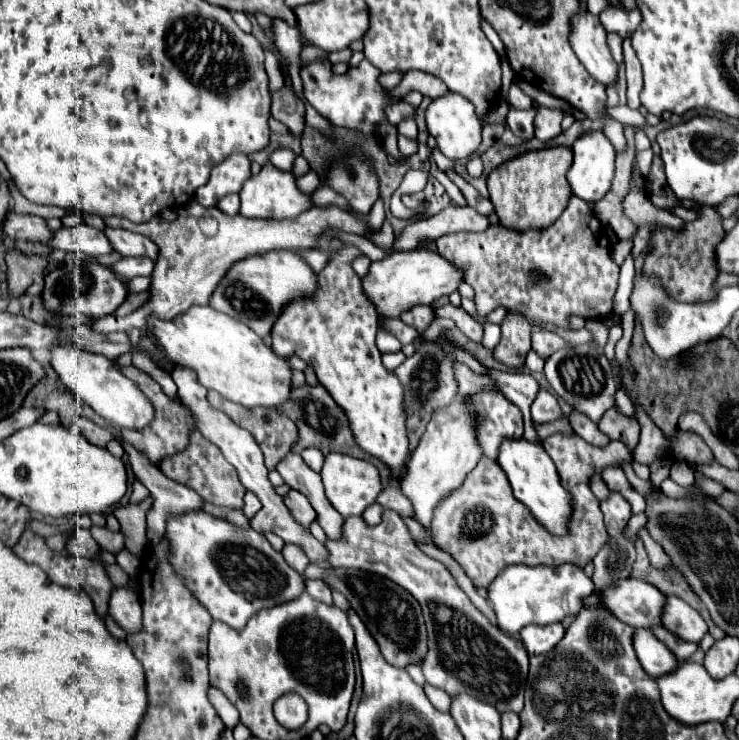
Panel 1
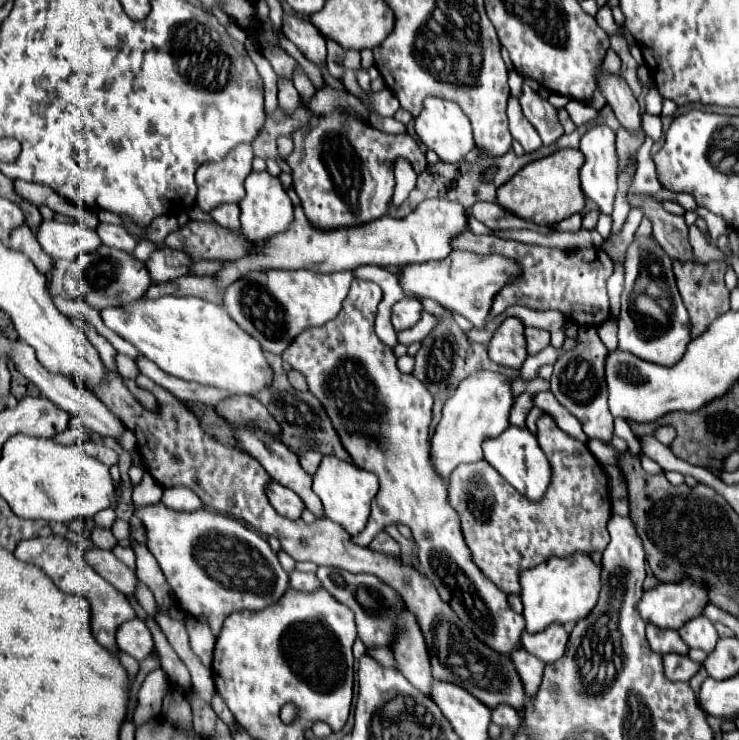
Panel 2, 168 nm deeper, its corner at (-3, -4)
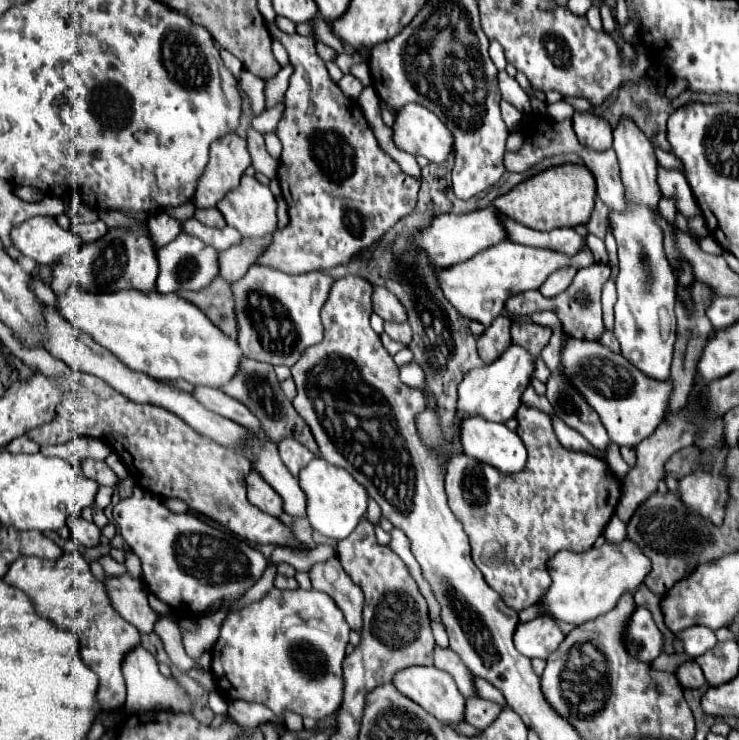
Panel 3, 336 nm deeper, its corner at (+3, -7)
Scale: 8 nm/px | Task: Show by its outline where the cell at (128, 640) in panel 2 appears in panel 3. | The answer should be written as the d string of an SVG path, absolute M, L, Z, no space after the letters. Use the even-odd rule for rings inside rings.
M141 644L135 646L121 664L125 682L127 682L127 700L125 710L127 712L149 712L149 710L171 710L171 712L189 712L191 702L185 696L183 688L175 682L175 678L165 678L159 674L157 660L151 652L147 652Z

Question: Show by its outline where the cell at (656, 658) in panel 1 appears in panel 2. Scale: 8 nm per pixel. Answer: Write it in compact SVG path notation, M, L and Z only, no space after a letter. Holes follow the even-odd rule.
M669 653L663 657L663 667L665 667L665 677L669 681L689 681L699 671L701 663L691 661L687 655Z

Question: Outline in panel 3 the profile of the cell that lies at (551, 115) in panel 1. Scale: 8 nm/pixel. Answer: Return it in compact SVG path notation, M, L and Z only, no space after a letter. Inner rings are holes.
M499 72L499 90L501 90L503 100L507 100L507 102L513 104L515 108L523 110L525 92L523 92L523 88L517 84L517 80L511 78L507 72Z

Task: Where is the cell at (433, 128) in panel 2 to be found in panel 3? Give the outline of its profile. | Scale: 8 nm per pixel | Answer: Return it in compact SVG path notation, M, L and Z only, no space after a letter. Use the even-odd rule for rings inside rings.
M409 104L397 112L393 132L399 148L413 156L425 156L429 162L441 164L453 154L453 134L425 106Z

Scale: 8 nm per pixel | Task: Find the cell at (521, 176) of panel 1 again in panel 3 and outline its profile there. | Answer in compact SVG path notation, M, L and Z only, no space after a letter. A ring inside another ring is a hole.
M561 164L523 180L511 192L495 198L493 206L527 228L553 230L585 224L593 210L593 202L595 202L593 174L583 164Z

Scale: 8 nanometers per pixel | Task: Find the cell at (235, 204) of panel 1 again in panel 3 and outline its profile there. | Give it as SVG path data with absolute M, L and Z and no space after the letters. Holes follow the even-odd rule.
M207 208L207 210L195 210L195 218L211 228L225 228L227 222L223 218L223 214L217 208Z

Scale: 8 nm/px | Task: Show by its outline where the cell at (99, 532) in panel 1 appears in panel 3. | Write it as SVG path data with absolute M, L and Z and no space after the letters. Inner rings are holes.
M71 516L67 520L68 528L71 528L71 536L83 544L83 546L99 546L99 538L101 538L101 530L97 528L97 524L83 520L81 516Z

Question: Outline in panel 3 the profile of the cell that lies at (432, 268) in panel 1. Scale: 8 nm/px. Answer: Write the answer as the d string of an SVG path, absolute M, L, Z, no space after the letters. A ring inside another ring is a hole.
M503 240L497 246L489 246L489 250L475 254L473 258L469 258L469 262L459 262L457 266L437 270L435 278L437 278L437 286L441 288L445 298L459 314L463 314L465 318L477 320L483 326L489 326L489 322L493 322L493 318L497 318L503 312L503 300L507 300L511 294L537 290L545 282L545 278L557 268L563 268L563 266L585 268L585 266L591 266L593 262L595 258L587 244L575 256L569 258L553 250L529 248L529 246Z

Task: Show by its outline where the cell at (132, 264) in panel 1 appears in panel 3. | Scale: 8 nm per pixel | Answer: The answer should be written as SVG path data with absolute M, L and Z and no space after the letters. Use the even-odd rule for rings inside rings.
M179 234L173 242L157 250L159 276L157 276L157 292L167 294L175 290L201 290L217 276L217 252L203 244L199 238Z

